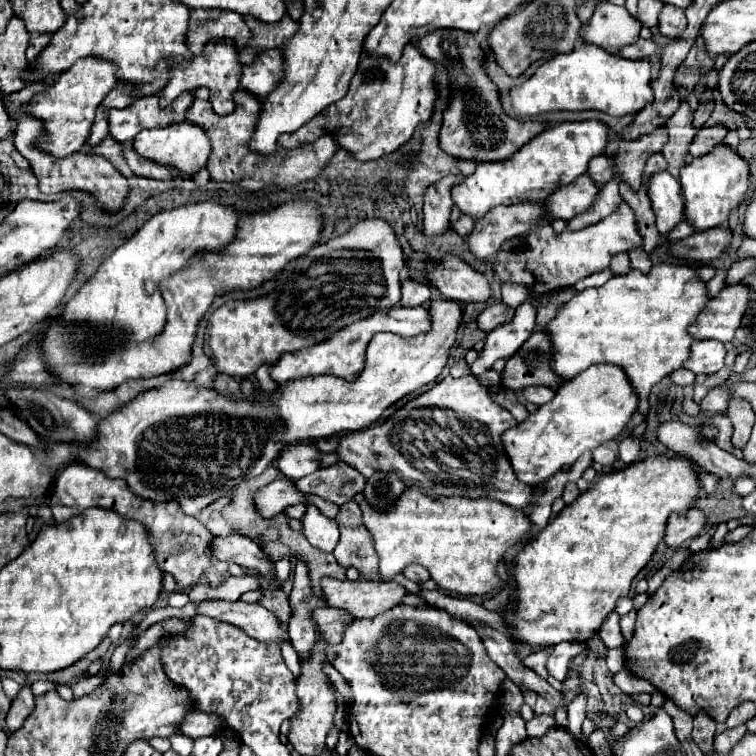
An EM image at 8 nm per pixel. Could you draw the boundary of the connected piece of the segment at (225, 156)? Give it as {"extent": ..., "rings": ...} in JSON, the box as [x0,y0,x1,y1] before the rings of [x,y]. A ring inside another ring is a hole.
{"extent":[185,88,337,190],"rings":[[[197,88],[195,90],[195,100],[191,108],[185,114],[185,122],[191,122],[195,126],[203,126],[207,130],[207,136],[211,138],[211,158],[207,160],[207,172],[213,182],[235,182],[245,190],[261,190],[261,180],[265,186],[295,186],[299,182],[313,180],[315,176],[321,174],[323,166],[329,162],[329,158],[337,152],[337,142],[331,134],[325,134],[319,138],[319,142],[305,144],[293,150],[277,150],[275,154],[261,156],[253,154],[247,148],[247,142],[251,140],[253,128],[259,118],[259,100],[253,98],[251,94],[245,94],[241,88],[233,94],[235,110],[227,116],[217,116],[211,110],[211,102],[207,96],[207,88]]]}

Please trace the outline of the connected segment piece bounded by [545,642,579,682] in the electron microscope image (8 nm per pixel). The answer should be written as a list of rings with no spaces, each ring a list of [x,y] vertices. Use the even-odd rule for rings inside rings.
[[[561,642],[559,646],[553,648],[553,652],[549,654],[545,668],[549,672],[549,676],[557,678],[559,682],[565,680],[567,670],[569,670],[569,660],[579,652],[579,644],[575,642]]]

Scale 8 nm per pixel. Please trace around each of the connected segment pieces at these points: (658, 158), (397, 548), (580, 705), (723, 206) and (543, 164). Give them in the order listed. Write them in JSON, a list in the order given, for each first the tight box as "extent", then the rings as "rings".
[{"extent":[643,154,667,182],"rings":[[[653,154],[649,160],[647,160],[647,166],[645,166],[645,176],[643,176],[643,182],[647,180],[647,176],[651,176],[653,172],[657,170],[667,170],[667,162],[663,158],[663,154]]]},{"extent":[359,486,533,596],"rings":[[[407,486],[387,512],[375,510],[369,502],[359,504],[363,510],[363,526],[371,532],[375,552],[379,556],[379,574],[385,578],[397,576],[411,562],[421,564],[429,570],[431,578],[449,592],[461,596],[477,596],[487,592],[497,592],[501,582],[497,578],[497,562],[503,558],[505,550],[517,544],[523,536],[533,530],[531,520],[525,512],[515,510],[507,504],[501,504],[491,498],[467,498],[467,496],[427,496],[415,486]]]},{"extent":[567,690,587,738],"rings":[[[579,690],[577,696],[571,700],[571,704],[567,706],[569,710],[569,728],[571,734],[575,738],[579,738],[583,732],[581,732],[581,722],[585,720],[585,706],[587,706],[587,694],[585,690]]]},{"extent":[679,144,751,232],"rings":[[[719,144],[711,152],[683,166],[679,174],[679,184],[681,184],[685,206],[687,206],[685,222],[695,226],[695,230],[699,232],[725,226],[729,212],[741,204],[745,192],[751,188],[749,164],[739,154],[735,154],[729,146]]]},{"extent":[451,120,607,218],"rings":[[[597,120],[561,122],[545,128],[541,134],[523,144],[507,162],[481,162],[477,170],[451,190],[453,202],[471,218],[485,216],[493,206],[543,202],[555,188],[575,182],[587,172],[591,158],[599,156],[607,144],[607,126]]]}]

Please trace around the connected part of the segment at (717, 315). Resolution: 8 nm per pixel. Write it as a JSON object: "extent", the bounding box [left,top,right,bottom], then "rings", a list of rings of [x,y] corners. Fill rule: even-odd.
{"extent":[691,284,749,342],"rings":[[[743,284],[725,286],[717,298],[707,302],[699,318],[691,324],[695,340],[731,342],[749,304],[749,288]]]}

